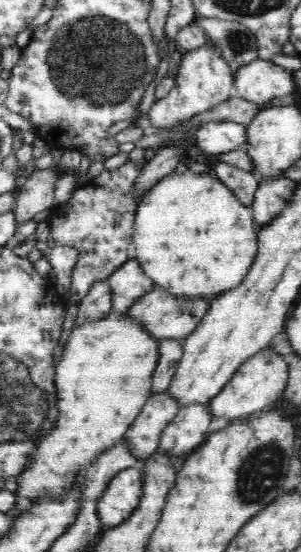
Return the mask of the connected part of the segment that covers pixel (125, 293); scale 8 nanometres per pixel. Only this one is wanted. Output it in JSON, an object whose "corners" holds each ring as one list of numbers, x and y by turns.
{"corners":[[129,258,108,277,112,310,126,313,137,300,153,289,153,280,143,271,135,258]]}

